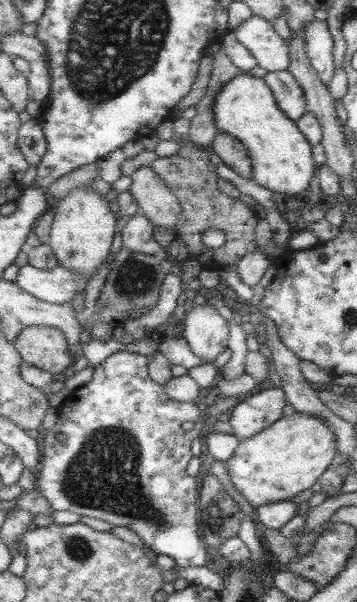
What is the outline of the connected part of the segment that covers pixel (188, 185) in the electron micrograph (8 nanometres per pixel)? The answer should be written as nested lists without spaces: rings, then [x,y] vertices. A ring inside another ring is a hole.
[[[188,143],[182,144],[181,149],[173,157],[160,157],[150,166],[166,181],[171,191],[179,198],[185,215],[181,216],[177,229],[183,237],[189,258],[199,262],[202,268],[219,270],[219,265],[237,265],[247,254],[257,250],[255,227],[259,218],[253,208],[223,193],[218,186],[218,166],[209,159],[210,149],[201,148]],[[209,228],[217,228],[226,235],[226,242],[218,249],[209,249],[203,243],[203,233]]]

